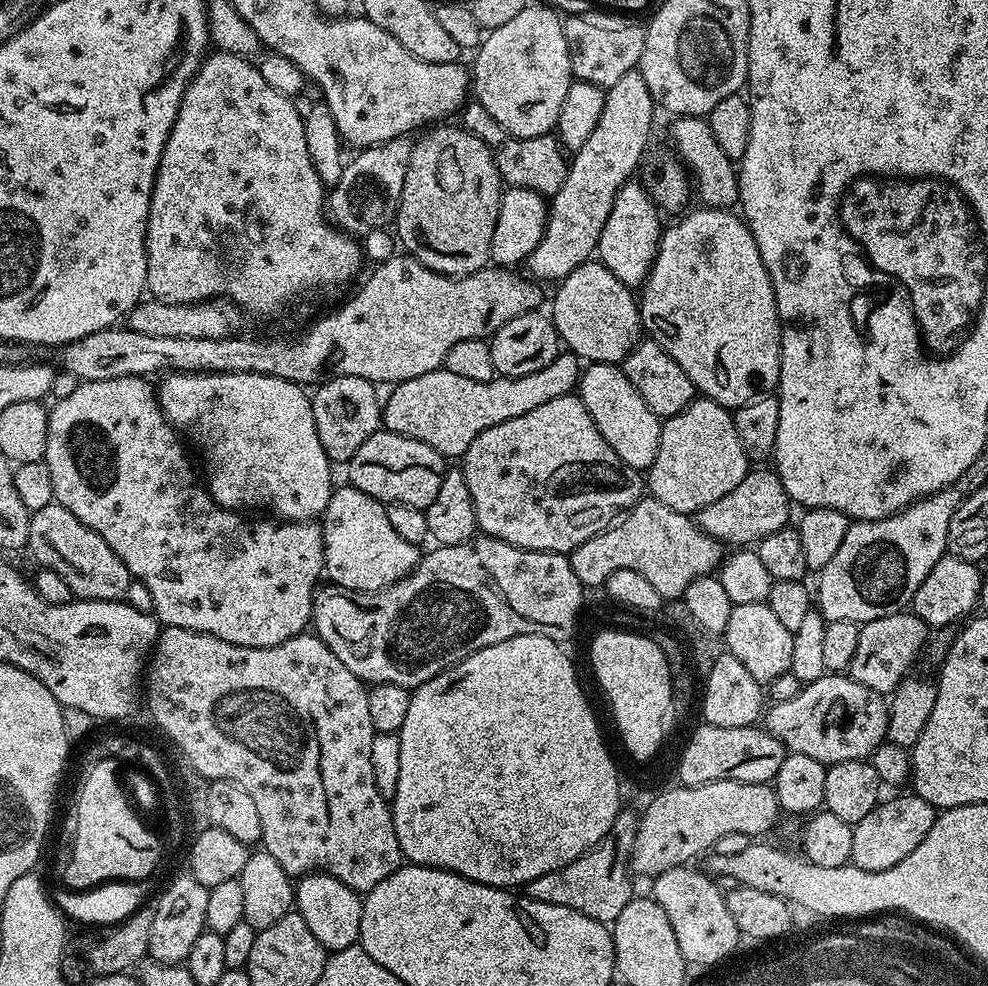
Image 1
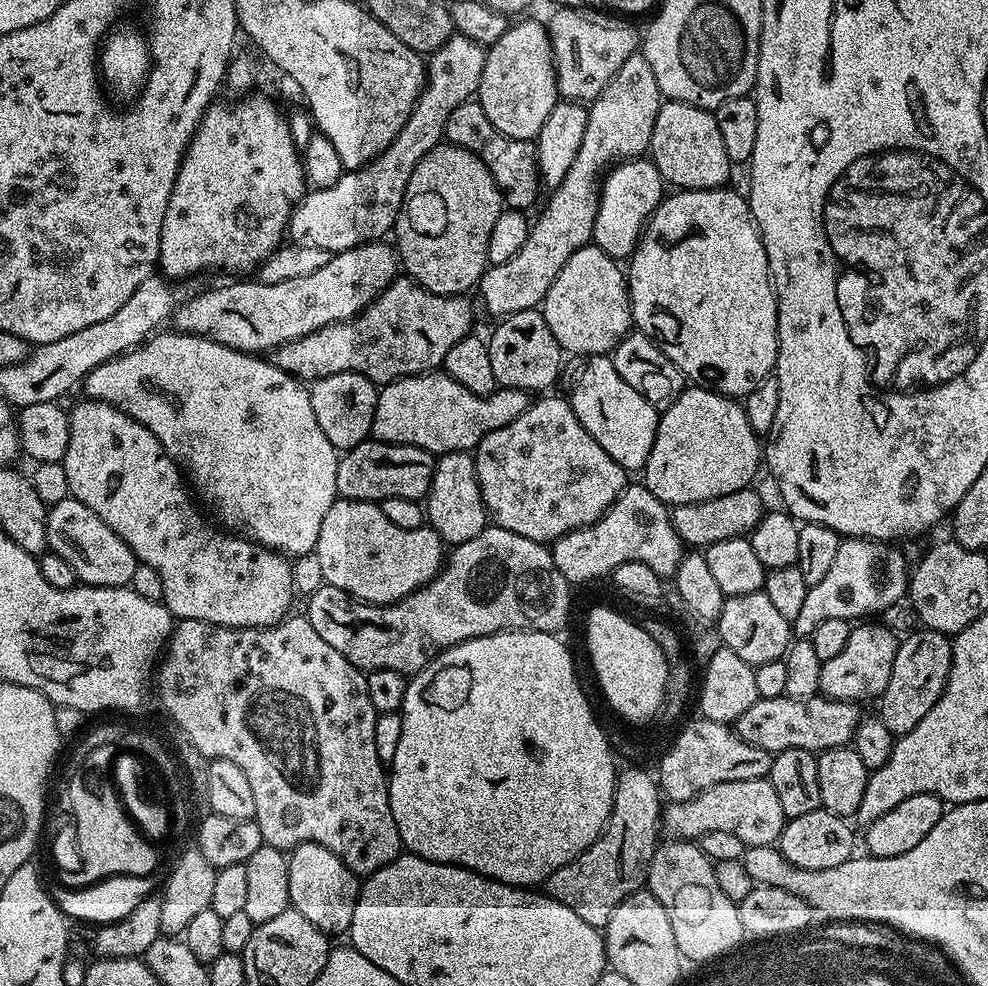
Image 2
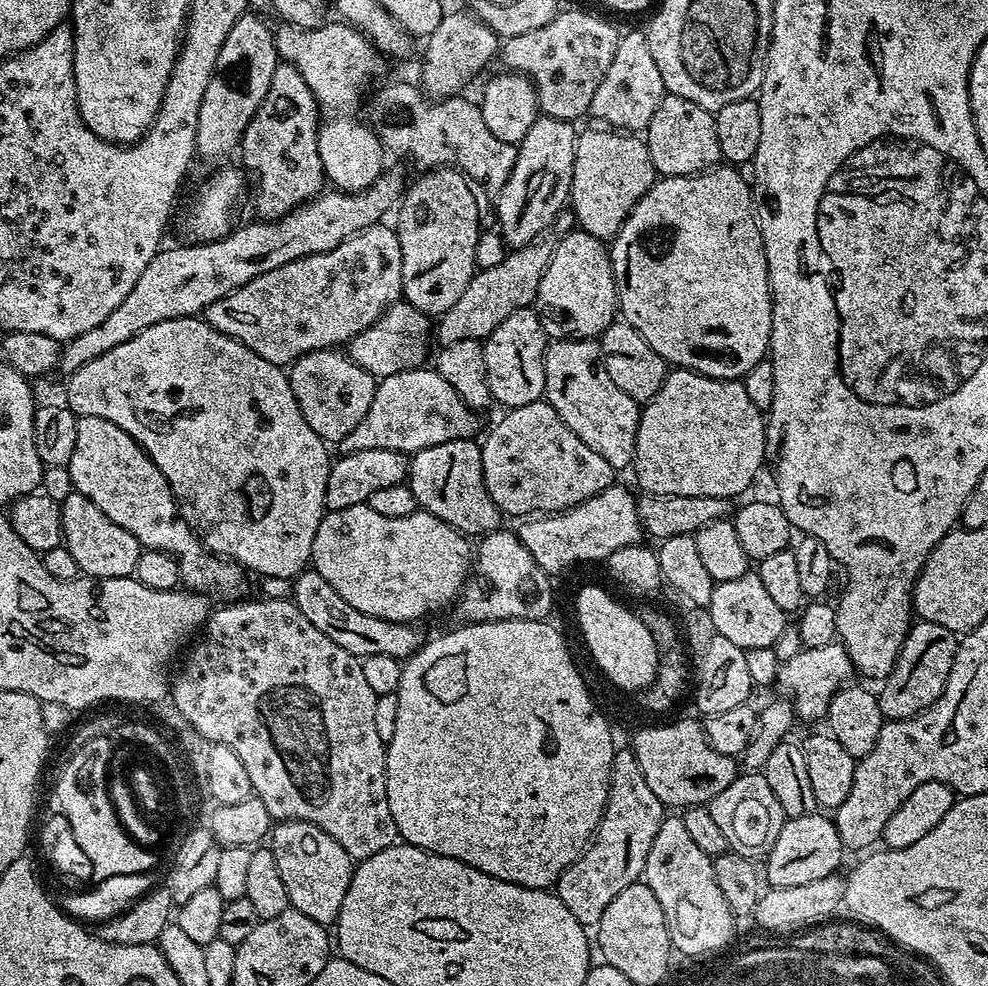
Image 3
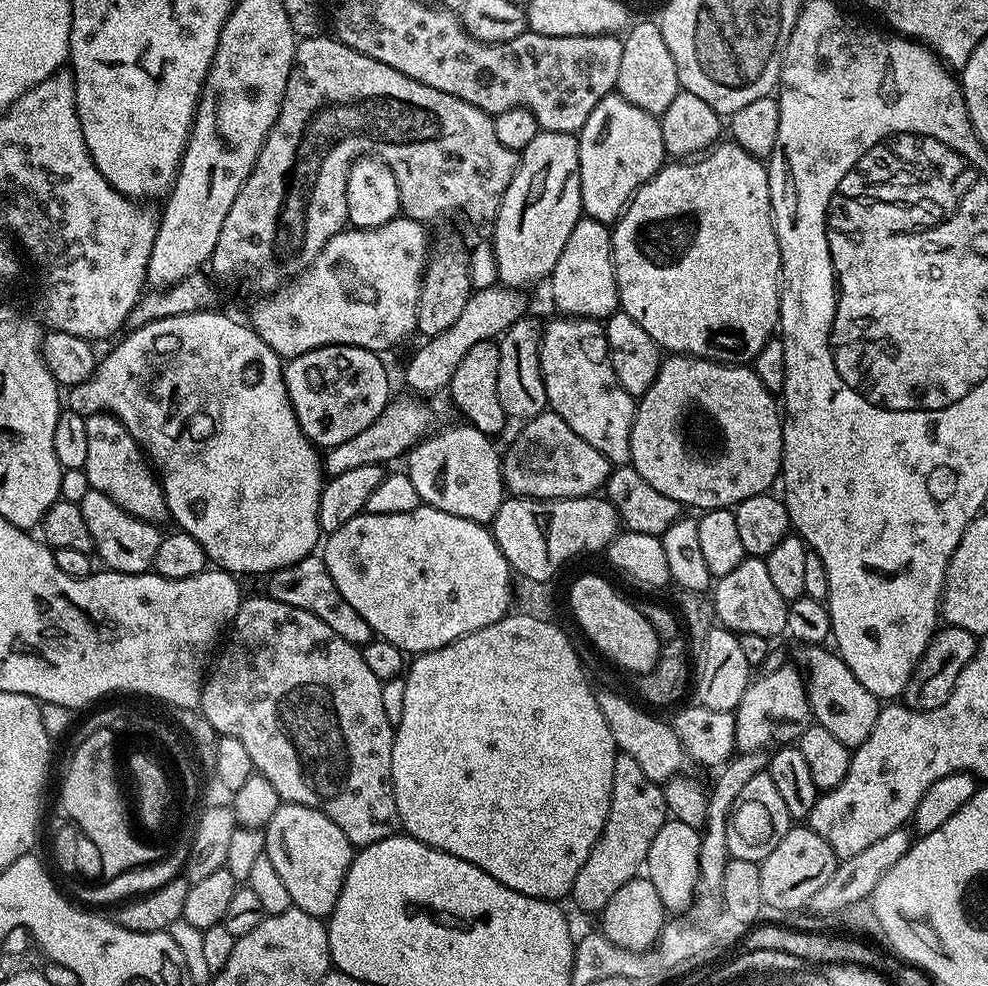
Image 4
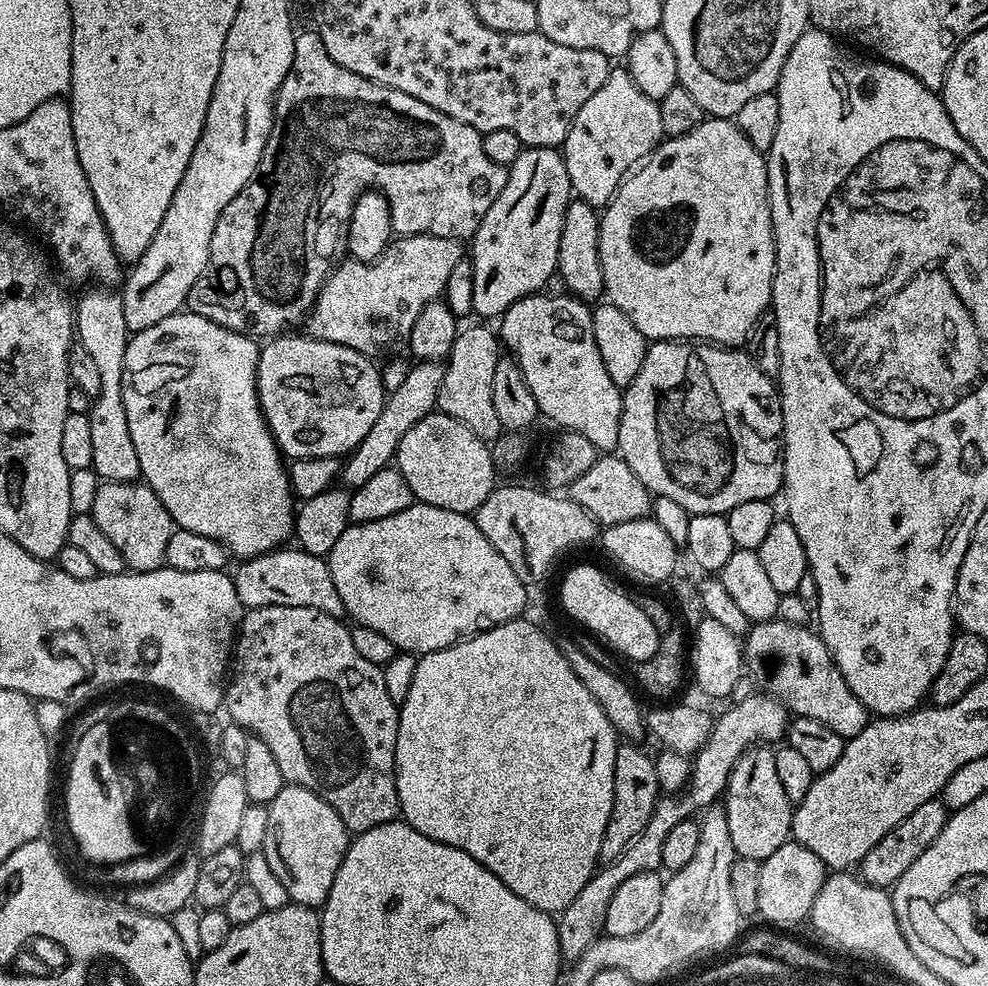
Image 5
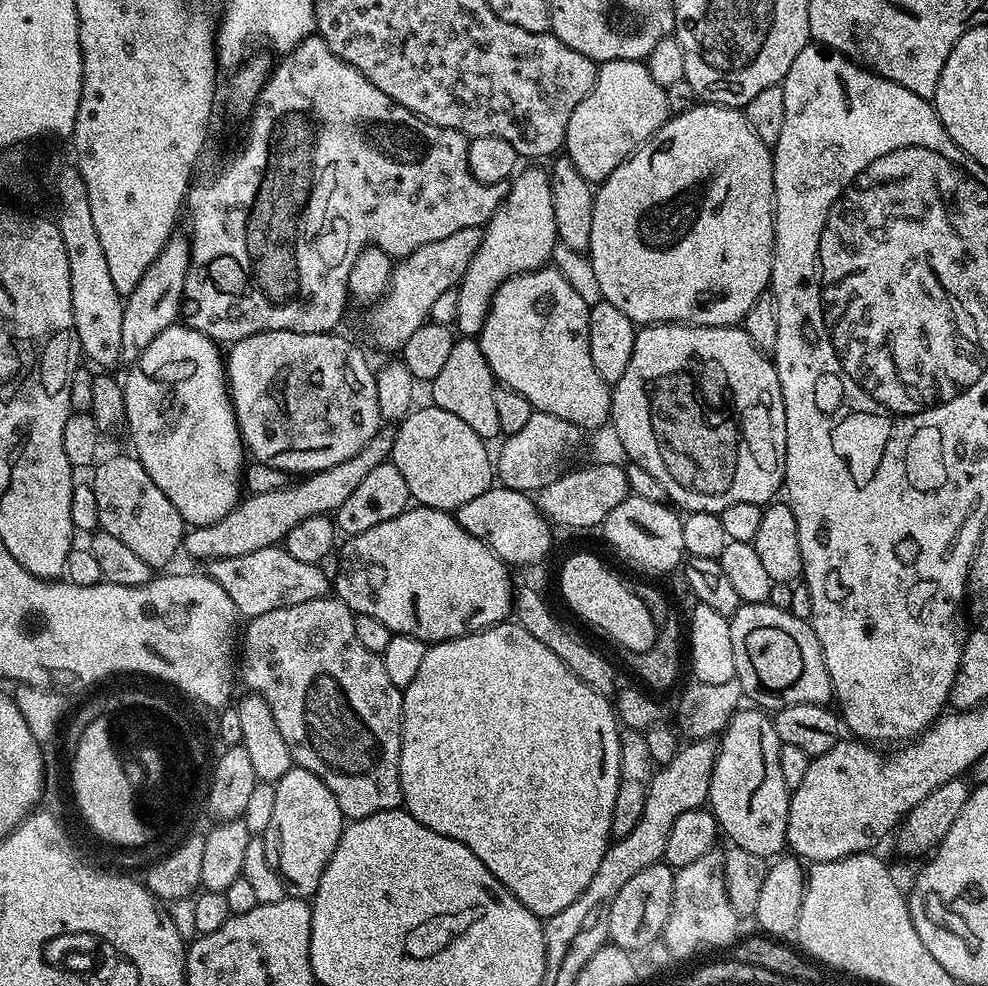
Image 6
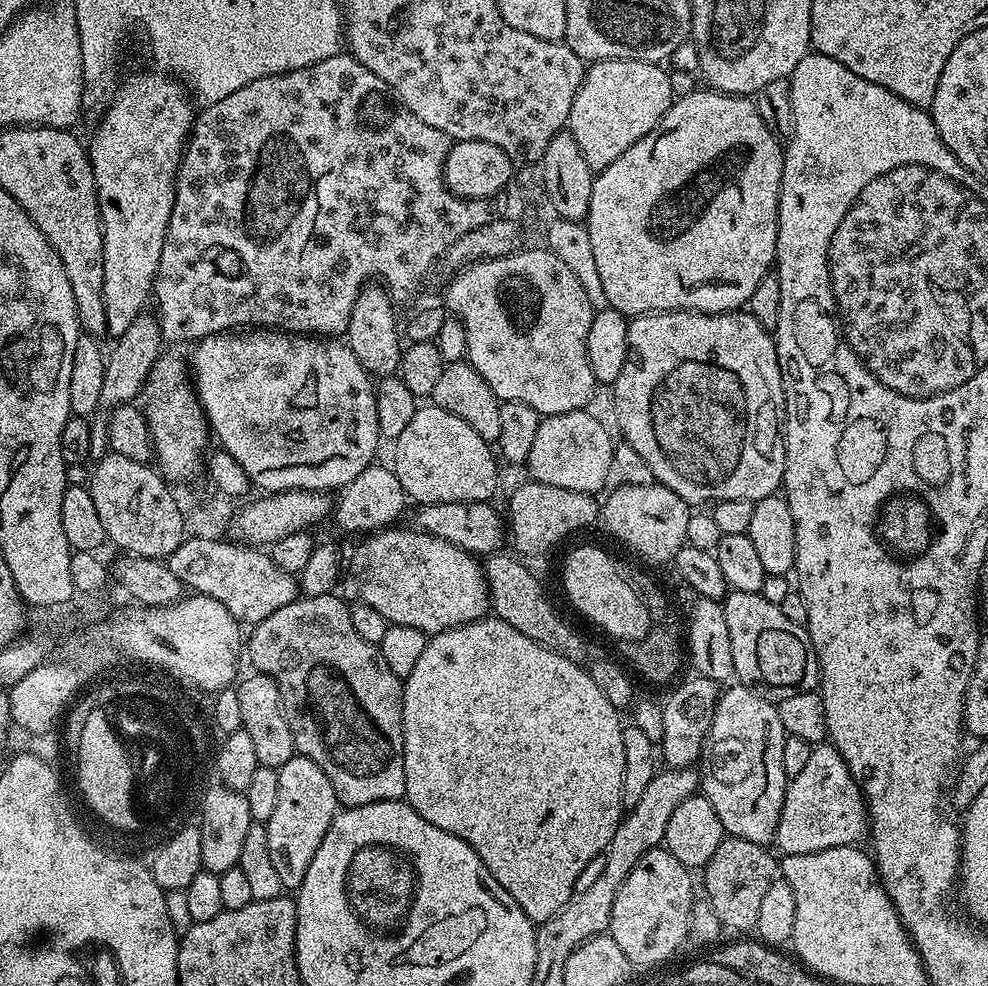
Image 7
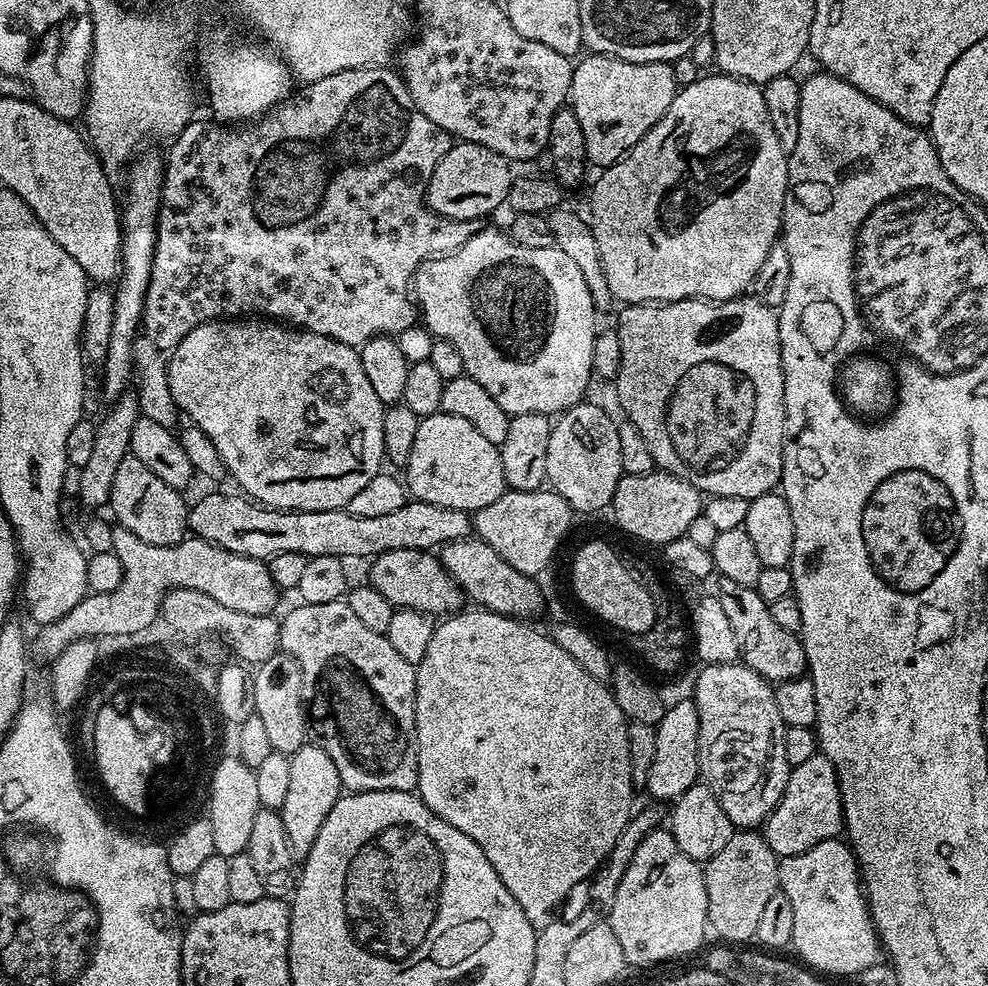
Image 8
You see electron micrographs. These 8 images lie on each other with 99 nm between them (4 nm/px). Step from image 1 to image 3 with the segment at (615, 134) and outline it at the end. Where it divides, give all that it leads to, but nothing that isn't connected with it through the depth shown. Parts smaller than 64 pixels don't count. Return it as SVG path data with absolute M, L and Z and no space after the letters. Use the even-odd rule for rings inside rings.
M642 30L626 32L621 37L610 70L606 70L606 78L602 78L602 86L598 86L594 94L590 112L593 117L596 115L605 120L609 129L640 134L647 129L665 95L662 74L658 74L658 62L654 62L654 54L650 54L647 33ZM533 242L526 248L509 251L498 266L479 269L470 286L466 286L462 298L458 298L458 302L439 317L439 343L445 346L463 340L483 341L495 328L502 326L514 310L529 307L536 299L549 259L550 248L544 242Z

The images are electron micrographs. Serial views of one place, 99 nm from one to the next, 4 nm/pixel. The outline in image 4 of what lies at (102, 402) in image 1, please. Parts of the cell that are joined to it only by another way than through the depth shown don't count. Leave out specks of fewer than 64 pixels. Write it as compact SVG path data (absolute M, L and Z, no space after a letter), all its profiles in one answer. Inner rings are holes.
M98 412L87 417L84 425L86 426L86 462L83 470L89 480L90 488L118 502L122 510L143 520L149 520L154 525L159 525L160 520L167 521L170 515L161 481L154 475L145 453L127 432L123 422L107 412Z

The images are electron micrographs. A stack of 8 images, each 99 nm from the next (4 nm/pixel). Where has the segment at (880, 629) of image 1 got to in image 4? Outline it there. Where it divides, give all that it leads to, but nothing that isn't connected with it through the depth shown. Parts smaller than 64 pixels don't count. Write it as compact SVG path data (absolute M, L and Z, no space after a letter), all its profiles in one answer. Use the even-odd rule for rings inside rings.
M786 666L782 670L764 672L748 685L742 702L736 707L736 752L772 750L799 741L810 723L806 680L801 669Z

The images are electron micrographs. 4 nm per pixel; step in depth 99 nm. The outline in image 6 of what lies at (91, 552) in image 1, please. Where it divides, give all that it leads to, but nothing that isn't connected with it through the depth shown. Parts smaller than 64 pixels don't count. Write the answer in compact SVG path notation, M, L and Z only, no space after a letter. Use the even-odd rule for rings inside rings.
M135 455L112 456L109 460L103 460L101 459L95 465L91 473L93 476L90 478L90 485L98 504L99 531L114 534L114 538L119 538L133 554L138 554L138 558L142 558L142 562L146 562L154 570L167 569L164 567L175 558L176 552L178 556L184 542L186 523L182 514L175 509L173 502L166 498L166 494L154 484L153 479L143 469Z

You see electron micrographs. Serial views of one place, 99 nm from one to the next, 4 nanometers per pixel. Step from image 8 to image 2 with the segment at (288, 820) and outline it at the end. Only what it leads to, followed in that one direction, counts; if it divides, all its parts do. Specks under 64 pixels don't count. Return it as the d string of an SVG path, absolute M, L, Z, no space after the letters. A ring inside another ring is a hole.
M300 844L287 853L287 858L290 870L291 907L296 908L298 914L302 914L310 922L314 922L314 926L318 926L318 930L322 930L325 936L335 938L341 935L343 937L348 931L350 922L354 922L354 906L360 897L361 881L348 869L346 862L342 862L338 854L326 850L326 846Z

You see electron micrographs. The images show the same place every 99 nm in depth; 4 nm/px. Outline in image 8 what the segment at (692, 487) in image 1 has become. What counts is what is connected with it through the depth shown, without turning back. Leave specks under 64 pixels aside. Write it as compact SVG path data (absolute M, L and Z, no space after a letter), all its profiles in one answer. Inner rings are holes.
M751 294L735 296L732 300L721 300L719 302L711 300L675 300L669 304L630 304L621 307L619 310L621 311L620 325L615 325L614 328L618 334L618 338L622 342L622 362L615 379L618 398L620 399L623 415L626 417L627 423L633 424L638 430L642 442L646 442L646 447L650 450L650 458L654 458L656 468L661 472L668 472L672 476L679 476L682 480L688 480L689 483L694 485L699 492L708 498L714 496L733 496L734 498L746 498L750 501L762 494L773 491L781 483L784 475L784 367L780 361L780 322L777 313Z

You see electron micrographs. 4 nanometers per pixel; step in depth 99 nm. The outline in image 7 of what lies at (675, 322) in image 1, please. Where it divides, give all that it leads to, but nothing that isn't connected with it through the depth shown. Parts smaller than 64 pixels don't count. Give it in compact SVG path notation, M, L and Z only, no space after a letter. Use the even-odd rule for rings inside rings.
M697 90L689 96L677 99L672 107L668 109L667 114L658 122L658 126L654 126L654 130L650 130L650 134L646 134L646 138L634 142L634 146L630 146L630 150L626 150L626 154L622 154L622 158L614 158L614 162L610 162L610 166L599 169L595 173L592 182L590 210L588 211L586 227L590 234L590 250L594 250L594 263L598 265L598 275L602 278L602 290L606 290L608 307L618 309L623 316L629 318L646 316L650 312L691 312L693 314L707 312L711 314L714 312L734 312L743 309L747 305L750 294L754 294L754 290L758 287L758 282L762 282L762 278L769 275L776 258L776 239L778 238L778 221L780 221L780 183L782 182L783 165L784 148L781 141L768 129L766 122L762 122L756 105L751 99L742 96L729 96L715 90Z

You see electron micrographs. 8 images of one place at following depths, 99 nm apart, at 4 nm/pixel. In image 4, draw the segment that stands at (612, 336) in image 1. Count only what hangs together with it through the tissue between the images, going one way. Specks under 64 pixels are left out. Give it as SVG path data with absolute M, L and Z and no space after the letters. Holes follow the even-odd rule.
M581 218L570 230L562 254L550 277L552 283L552 304L557 313L568 318L607 321L620 308L620 295L616 285L616 271L612 265L612 233L609 225Z

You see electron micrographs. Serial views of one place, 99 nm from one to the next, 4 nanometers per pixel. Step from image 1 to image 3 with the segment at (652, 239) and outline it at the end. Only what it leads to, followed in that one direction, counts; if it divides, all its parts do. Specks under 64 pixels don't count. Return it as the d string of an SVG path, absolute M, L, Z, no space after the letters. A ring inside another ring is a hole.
M623 130L588 132L576 142L570 208L576 211L579 231L608 242L619 234L638 201L651 190L658 173L639 135Z

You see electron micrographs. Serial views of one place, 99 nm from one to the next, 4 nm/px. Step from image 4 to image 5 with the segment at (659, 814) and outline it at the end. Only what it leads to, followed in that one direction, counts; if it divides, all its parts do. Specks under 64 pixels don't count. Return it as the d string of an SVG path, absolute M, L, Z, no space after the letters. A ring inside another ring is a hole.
M636 742L617 743L614 754L614 806L610 810L610 822L606 826L606 834L602 838L600 860L607 862L618 858L646 830L646 822L650 822L650 814L654 814L656 801L662 793L658 786L656 762L651 755L640 749Z

